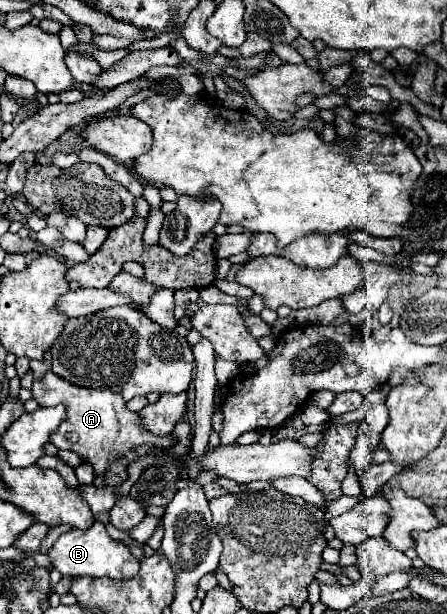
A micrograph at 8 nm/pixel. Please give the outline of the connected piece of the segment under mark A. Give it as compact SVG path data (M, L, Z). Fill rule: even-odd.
M46 371L44 377L36 379L32 385L32 399L40 405L40 407L48 407L48 405L64 405L66 407L66 419L60 423L60 427L50 435L50 441L58 447L58 449L70 449L74 453L78 453L80 457L88 457L94 475L112 475L114 479L104 479L104 483L108 487L118 487L120 485L120 463L110 461L112 451L116 453L126 453L128 449L132 449L132 445L176 445L176 439L172 435L152 435L146 433L146 429L140 427L138 415L132 413L126 405L124 399L118 397L118 393L110 393L106 389L86 389L86 387L76 387L68 381L64 381L62 377L54 375L52 371Z

